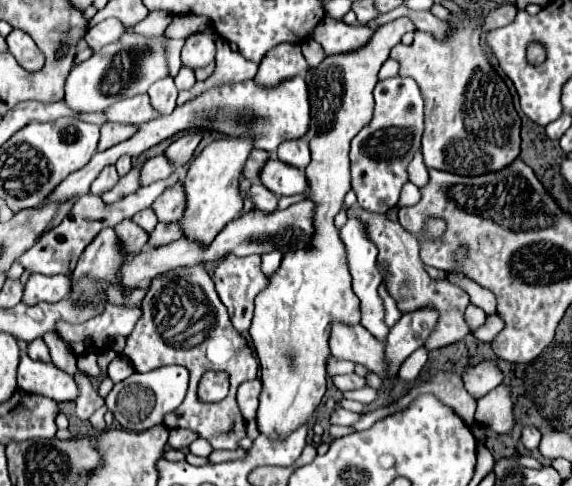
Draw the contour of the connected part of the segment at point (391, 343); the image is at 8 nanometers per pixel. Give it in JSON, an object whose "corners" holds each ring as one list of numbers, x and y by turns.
{"corners":[[422,307,410,313,404,313,402,319,390,329,386,337,386,355,392,361,390,369,398,369,406,357,416,349,424,347,426,339,434,331,438,321,438,311,434,307]]}

